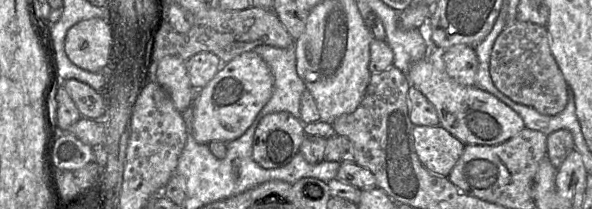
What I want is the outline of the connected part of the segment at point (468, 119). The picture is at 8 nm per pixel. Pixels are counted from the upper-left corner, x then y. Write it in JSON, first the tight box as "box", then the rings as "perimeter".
{"box":[407,48,525,145],"perimeter":[[[430,48],[428,54],[409,69],[407,76],[436,108],[440,126],[464,145],[497,145],[516,136],[525,128],[521,116],[494,95],[465,86],[452,79],[446,72],[442,49]]]}

